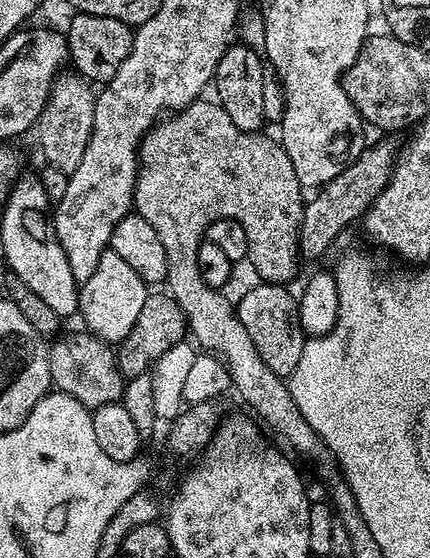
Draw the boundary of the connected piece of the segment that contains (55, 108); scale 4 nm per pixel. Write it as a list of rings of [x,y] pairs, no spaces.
[[[78,73],[70,74],[60,74],[51,84],[47,103],[39,114],[37,124],[39,147],[43,150],[44,157],[47,158],[46,162],[68,173],[75,171],[85,153],[85,145],[89,141],[93,127],[96,97],[96,92],[88,80]]]

